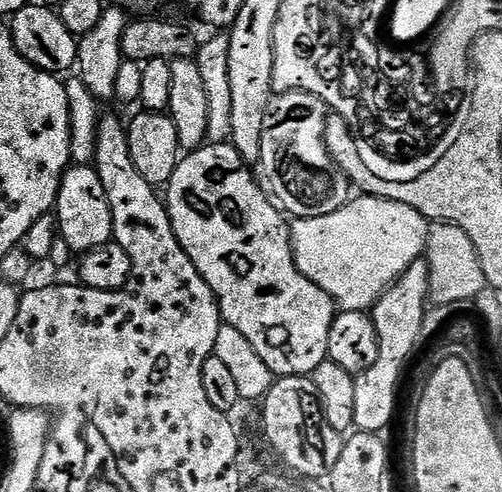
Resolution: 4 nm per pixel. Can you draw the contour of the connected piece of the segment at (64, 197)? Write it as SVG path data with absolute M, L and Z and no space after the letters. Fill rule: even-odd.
M74 164L67 168L58 187L56 219L61 243L67 244L71 253L90 252L114 240L108 194L104 194L104 182L100 182L100 174L94 167L89 164Z

